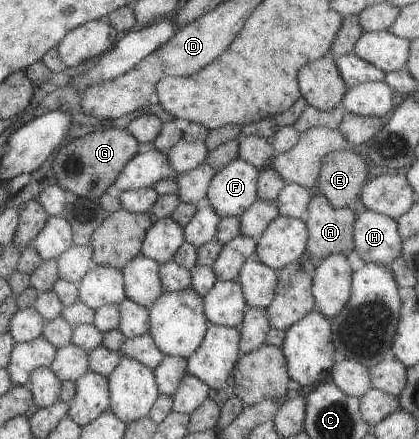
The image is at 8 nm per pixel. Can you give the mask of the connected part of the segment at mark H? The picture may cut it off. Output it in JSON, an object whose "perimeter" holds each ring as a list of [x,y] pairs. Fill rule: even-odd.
{"perimeter":[[[366,209],[355,215],[352,223],[352,251],[362,261],[388,268],[392,260],[398,257],[401,243],[394,218]]]}

